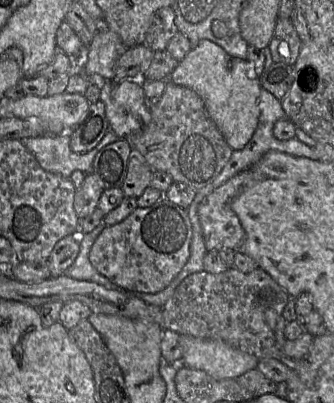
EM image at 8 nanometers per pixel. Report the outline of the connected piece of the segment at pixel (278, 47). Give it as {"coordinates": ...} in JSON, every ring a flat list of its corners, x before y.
{"coordinates":[[278,17,274,34,268,45,273,62,294,66,301,46,302,42,291,19]]}

